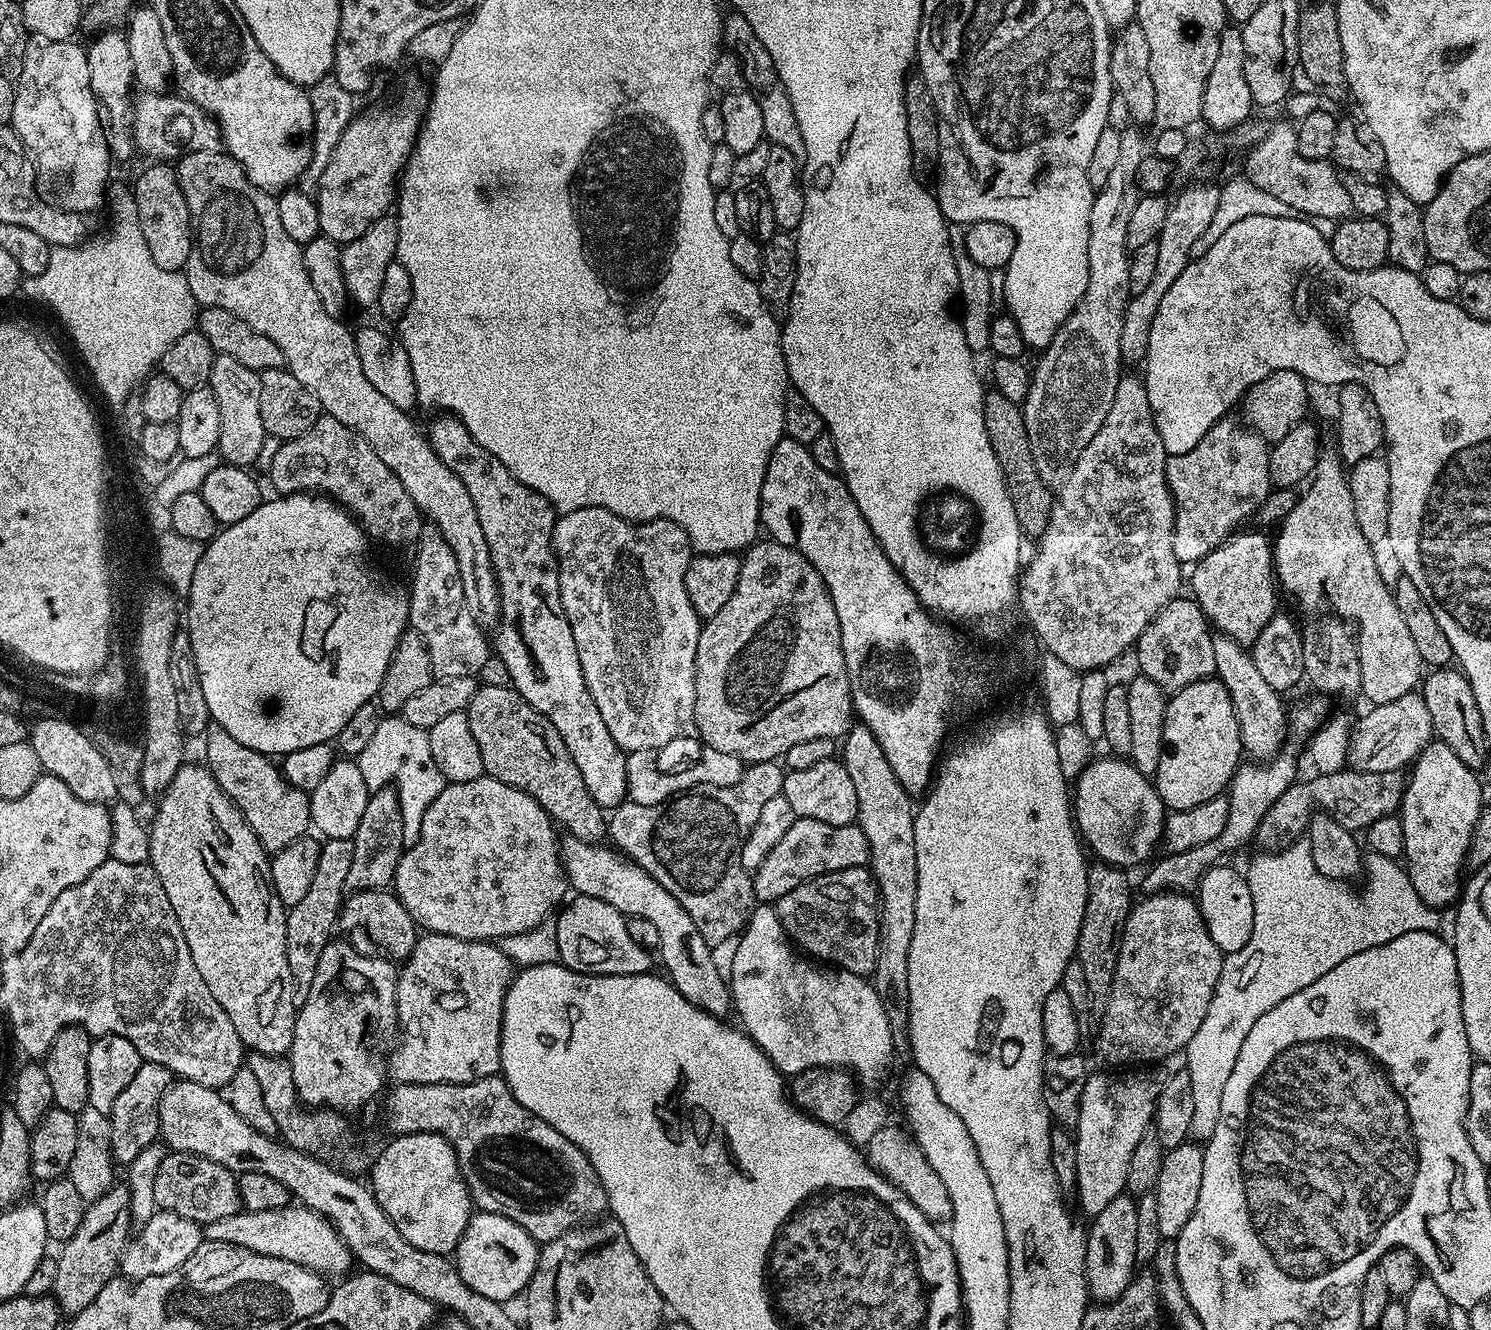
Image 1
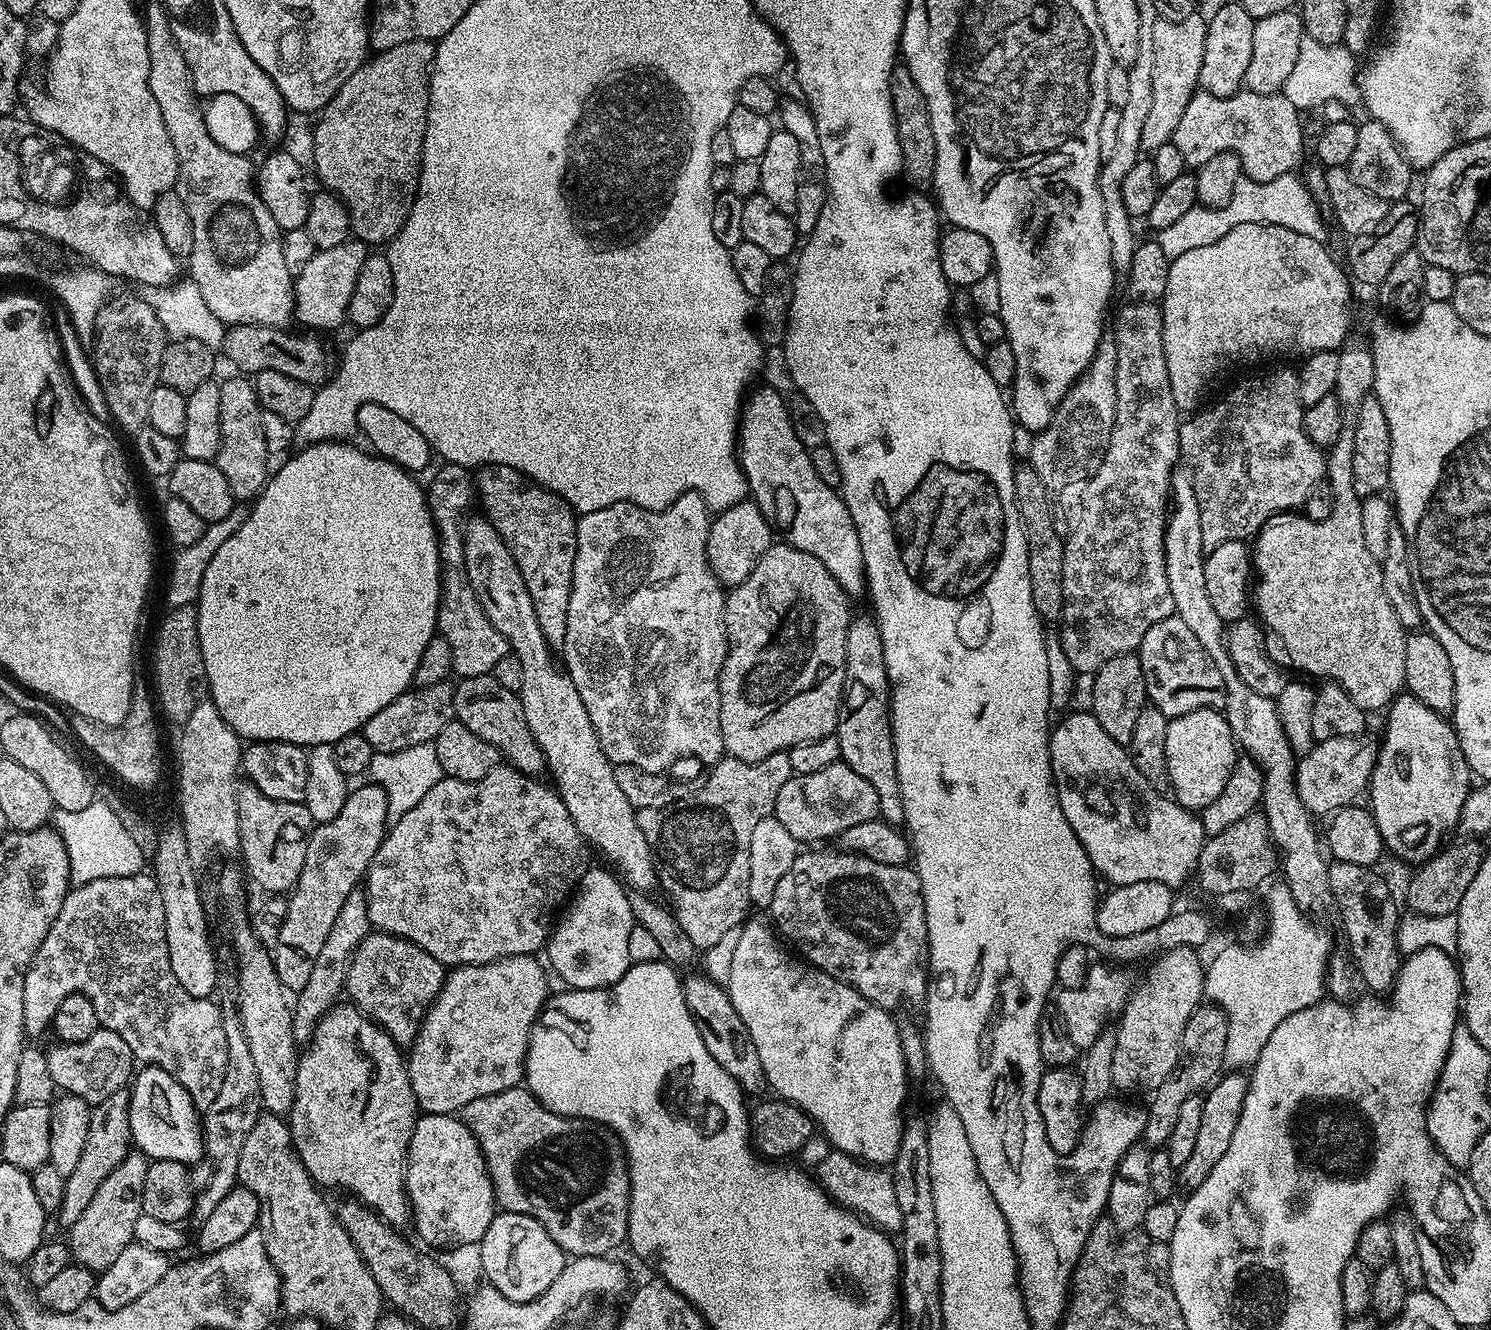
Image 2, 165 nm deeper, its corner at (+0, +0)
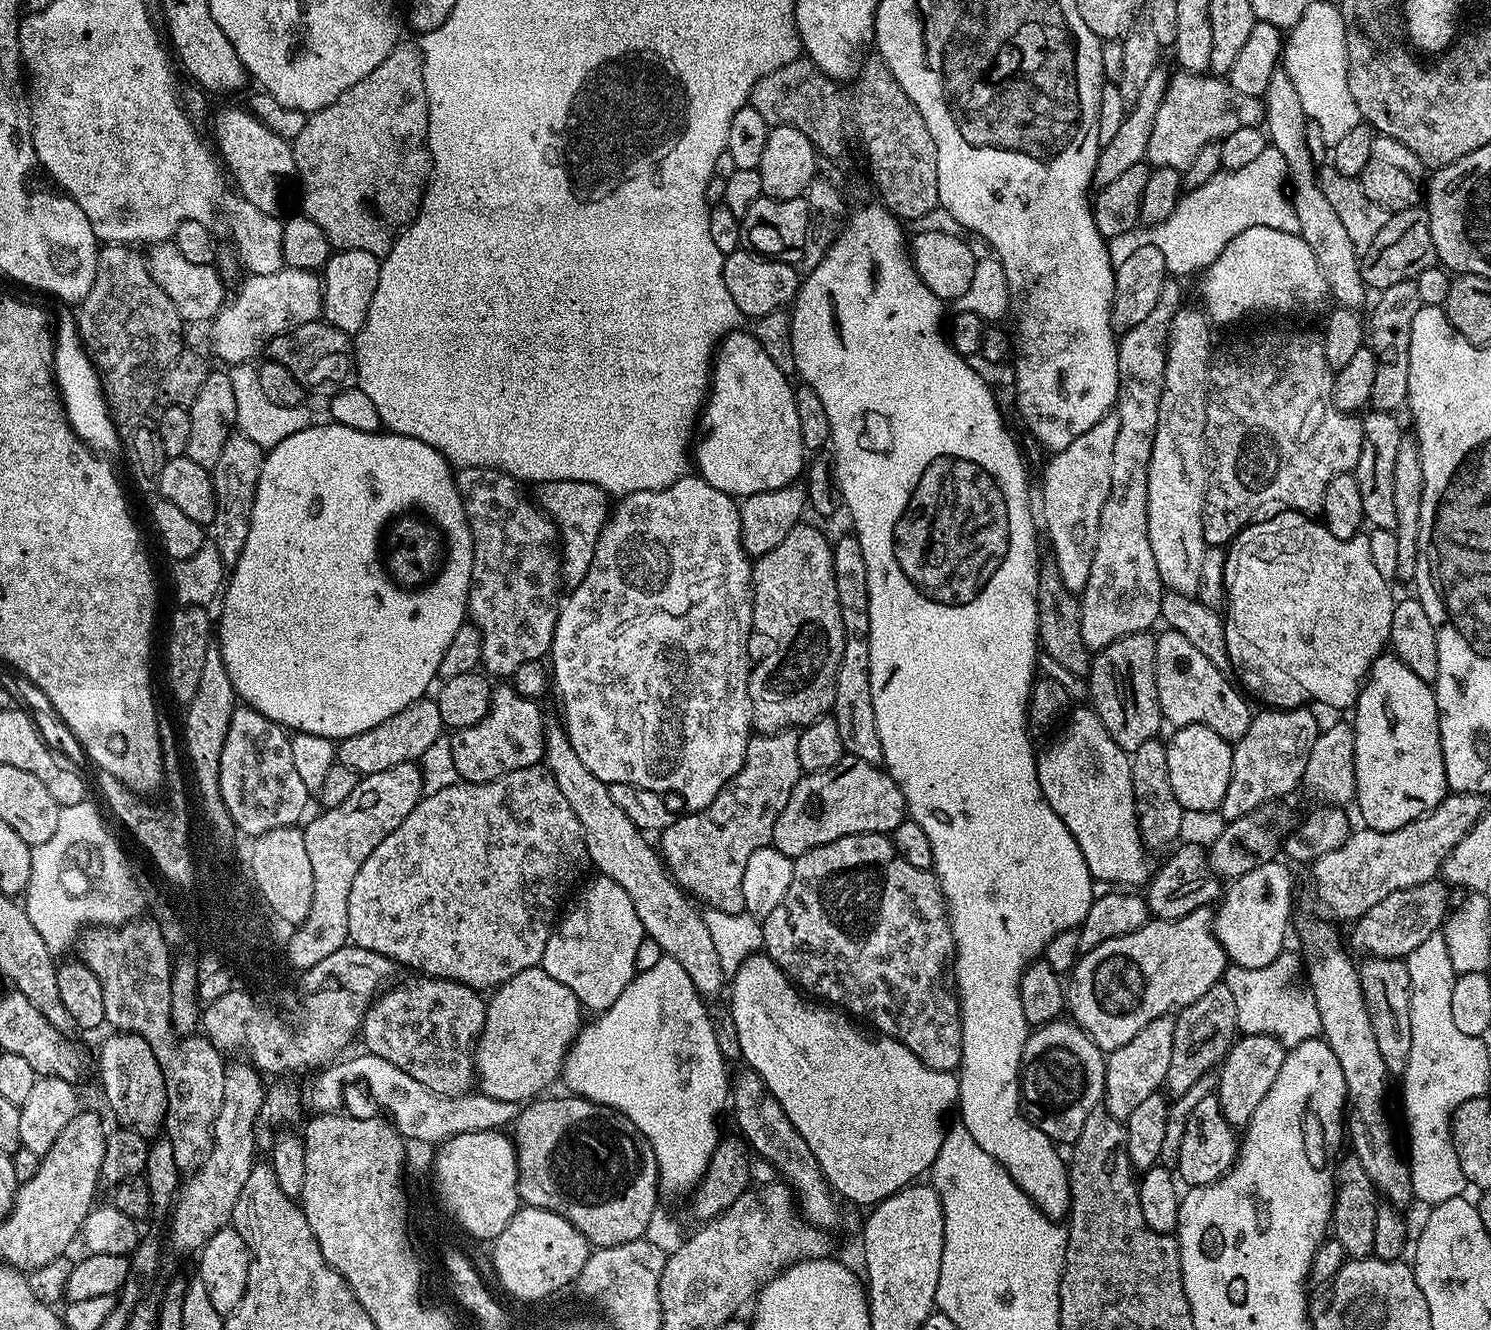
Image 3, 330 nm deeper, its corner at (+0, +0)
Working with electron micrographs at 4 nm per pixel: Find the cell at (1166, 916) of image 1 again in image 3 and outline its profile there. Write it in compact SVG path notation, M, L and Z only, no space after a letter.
M1171 1015L1154 1018L1126 1046L1107 1053L1104 1061L1104 1099L1102 1107L1115 1120L1126 1122L1134 1109L1150 1094L1160 1092L1165 1087L1170 1070L1170 1054L1174 1054L1175 1019Z

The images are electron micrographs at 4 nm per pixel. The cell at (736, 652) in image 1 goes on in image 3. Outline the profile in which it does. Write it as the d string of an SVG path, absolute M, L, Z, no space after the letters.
M801 522L770 550L770 554L762 554L755 557L752 565L752 626L757 633L761 632L766 639L772 640L772 649L751 665L748 673L748 697L752 707L752 727L757 733L771 734L780 732L784 728L801 729L806 724L812 724L817 718L825 715L831 709L836 697L836 675L838 666L842 662L842 650L844 649L844 631L842 630L842 614L838 610L838 590L834 590L834 566L832 565L832 544L812 524Z

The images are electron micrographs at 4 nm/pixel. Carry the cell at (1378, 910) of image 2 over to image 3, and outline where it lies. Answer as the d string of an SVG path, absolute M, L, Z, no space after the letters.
M1369 956L1359 961L1360 985L1370 1014L1370 1026L1374 1026L1374 1038L1386 1062L1389 1077L1403 1077L1406 1062L1410 1062L1410 974L1403 959L1391 960L1381 956Z

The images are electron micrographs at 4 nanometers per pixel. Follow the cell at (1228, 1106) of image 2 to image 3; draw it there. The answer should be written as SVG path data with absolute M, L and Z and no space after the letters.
M1244 1034L1225 1054L1218 1068L1214 1095L1218 1098L1220 1109L1233 1128L1240 1130L1248 1125L1254 1110L1258 1110L1258 1102L1266 1098L1266 1090L1274 1086L1274 1078L1278 1078L1278 1070L1282 1070L1285 1051L1284 1043L1273 1036Z

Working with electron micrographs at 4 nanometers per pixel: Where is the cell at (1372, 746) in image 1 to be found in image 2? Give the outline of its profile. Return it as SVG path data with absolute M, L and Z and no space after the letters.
M1368 734L1326 738L1313 743L1312 749L1299 757L1296 766L1296 789L1305 810L1313 817L1327 817L1339 808L1347 808L1356 795L1367 789L1376 765L1377 741Z

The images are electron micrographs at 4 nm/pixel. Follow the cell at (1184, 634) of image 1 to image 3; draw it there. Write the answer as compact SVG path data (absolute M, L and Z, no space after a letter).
M1171 630L1157 635L1156 639L1156 678L1158 702L1165 721L1172 723L1173 729L1184 728L1187 724L1210 726L1214 734L1223 740L1235 742L1246 734L1254 712L1248 709L1246 701L1240 697L1241 689L1232 688L1229 677L1190 638Z

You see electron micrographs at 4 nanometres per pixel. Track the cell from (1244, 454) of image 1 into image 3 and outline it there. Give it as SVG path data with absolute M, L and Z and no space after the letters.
M1260 332L1257 336L1248 336L1245 340L1236 340L1225 348L1217 347L1212 353L1208 367L1208 405L1206 406L1206 434L1204 442L1210 453L1210 475L1208 489L1204 495L1204 513L1202 514L1202 534L1208 546L1224 546L1236 539L1236 535L1249 524L1259 521L1271 504L1280 508L1293 508L1296 512L1305 512L1305 517L1316 518L1322 513L1322 498L1326 498L1326 486L1330 478L1338 474L1352 472L1362 454L1364 441L1364 421L1359 415L1343 412L1334 406L1332 382L1334 370L1324 357L1324 341L1319 335L1311 336L1308 332Z

